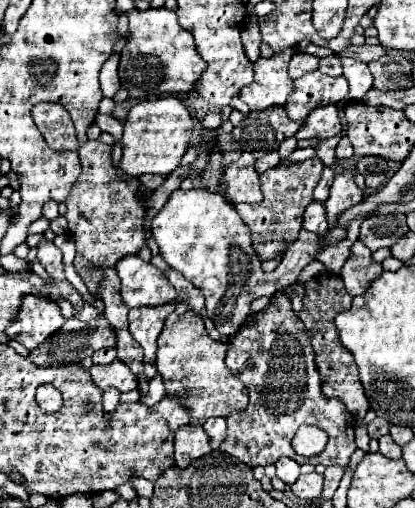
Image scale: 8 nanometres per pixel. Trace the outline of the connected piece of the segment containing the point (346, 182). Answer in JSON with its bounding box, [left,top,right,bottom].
[326,168,364,226]

